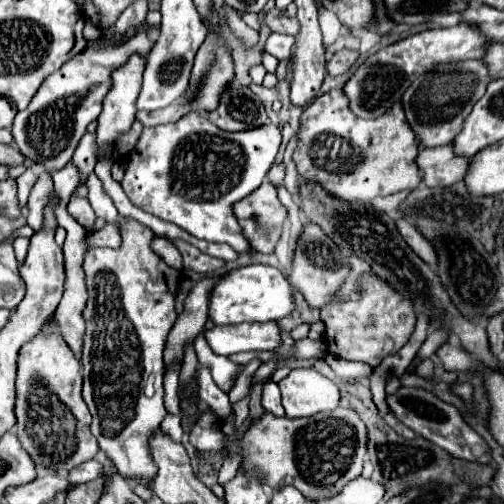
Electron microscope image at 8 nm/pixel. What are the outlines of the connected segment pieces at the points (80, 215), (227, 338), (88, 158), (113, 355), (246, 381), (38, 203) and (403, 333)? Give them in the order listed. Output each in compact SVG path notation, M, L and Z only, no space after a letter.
M73 191L73 195L71 195L71 199L69 199L67 205L69 205L69 207L67 207L69 213L73 213L75 221L87 231L87 235L93 235L93 233L95 233L95 229L93 229L93 225L95 225L95 213L93 213L93 209L91 209L89 199L83 199L83 197L79 197L79 195Z
M267 323L215 325L203 329L203 337L215 355L231 355L239 351L273 351L279 343L279 327Z
M91 133L83 135L71 161L81 171L79 173L79 187L85 187L89 173L93 173L93 169L95 169L95 135L91 135Z
M121 217L121 227L123 227L123 245L119 249L89 249L87 257L85 257L85 275L87 275L87 291L89 291L89 301L85 307L85 321L87 321L87 331L85 331L85 339L83 339L83 399L93 415L93 423L91 423L91 433L95 435L95 439L99 441L101 451L113 461L113 465L119 469L119 473L133 483L151 487L151 481L157 477L157 465L153 463L151 457L151 449L149 449L149 441L151 437L159 431L161 421L165 419L167 411L163 407L163 349L165 349L165 339L169 329L173 327L173 321L177 319L177 311L175 311L175 303L177 303L177 293L179 287L185 279L183 273L171 269L159 255L155 255L149 247L151 239L153 239L153 231L145 225L141 225L139 221L135 221L133 217Z
M254 359L244 366L244 369L235 382L234 387L228 394L232 406L234 403L238 402L248 394L251 376L255 373L261 364L262 362L259 359Z
M43 171L43 173L37 177L37 181L33 183L31 193L29 193L29 217L27 217L27 223L29 223L35 231L41 227L41 209L45 207L49 189L53 189L51 173L49 173L49 171Z
M377 275L363 277L363 297L359 301L341 301L321 311L325 323L327 351L339 359L361 361L377 369L387 355L397 353L415 329L415 313L401 293L393 293Z

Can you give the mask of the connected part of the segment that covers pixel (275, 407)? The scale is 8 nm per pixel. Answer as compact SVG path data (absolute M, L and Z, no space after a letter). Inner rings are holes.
M267 381L263 385L263 399L261 399L261 403L263 403L263 409L269 411L269 413L273 413L275 417L283 417L285 415L285 409L281 405L281 393L279 393L277 383Z

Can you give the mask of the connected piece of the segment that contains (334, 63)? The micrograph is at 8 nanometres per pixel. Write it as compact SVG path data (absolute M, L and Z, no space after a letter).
M343 49L343 51L337 51L331 61L327 63L327 71L331 75L341 75L345 73L355 61L359 59L359 51L353 51L353 49Z

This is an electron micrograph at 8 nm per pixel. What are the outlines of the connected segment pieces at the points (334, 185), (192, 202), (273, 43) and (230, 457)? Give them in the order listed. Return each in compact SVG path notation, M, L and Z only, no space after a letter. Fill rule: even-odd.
M329 91L305 107L297 133L299 143L293 153L297 173L307 183L319 183L331 197L347 203L369 203L379 195L415 189L421 183L415 165L419 145L405 121L401 103L379 119L359 119L349 111L347 103L341 91Z
M191 111L175 123L143 129L135 145L137 161L129 161L121 187L143 211L179 225L193 237L227 243L237 253L247 253L253 247L233 215L233 205L263 183L279 145L281 133L273 123L227 133Z
M273 33L267 39L267 45L265 45L265 51L271 53L273 57L277 57L279 61L289 59L291 57L291 49L293 49L293 37L279 35L279 33Z
M228 452L218 474L219 485L227 483L236 475L240 462L241 455L239 452Z

